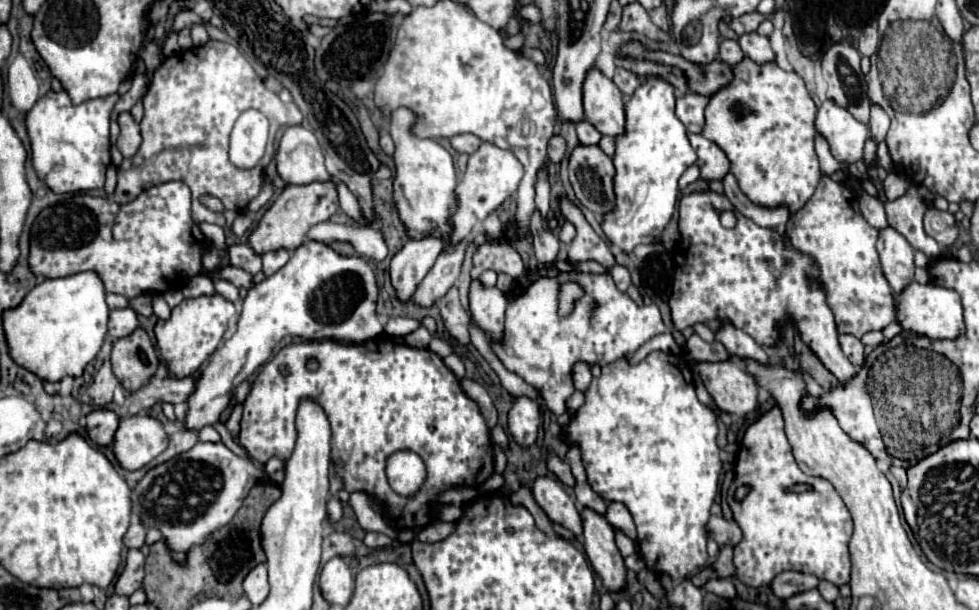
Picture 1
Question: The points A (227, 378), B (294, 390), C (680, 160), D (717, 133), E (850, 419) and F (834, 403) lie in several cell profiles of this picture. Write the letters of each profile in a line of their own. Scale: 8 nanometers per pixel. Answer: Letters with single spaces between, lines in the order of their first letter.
A
B
C
D
E F

